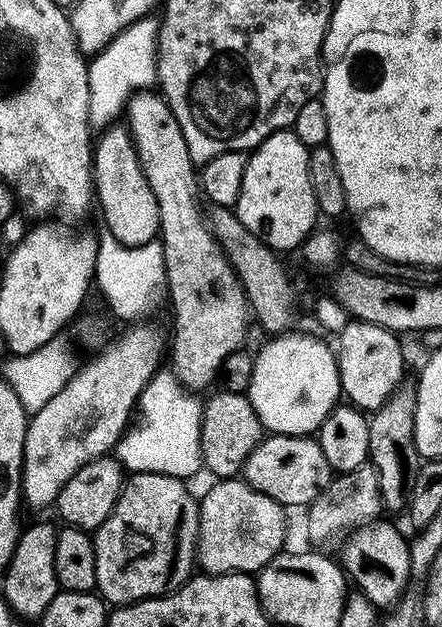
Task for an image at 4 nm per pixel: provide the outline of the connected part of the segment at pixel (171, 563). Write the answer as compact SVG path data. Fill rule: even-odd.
M132 473L123 483L113 512L93 531L97 552L97 584L95 590L112 607L132 606L146 598L159 598L179 589L192 577L197 566L199 548L199 502L191 495L186 481L168 474Z

